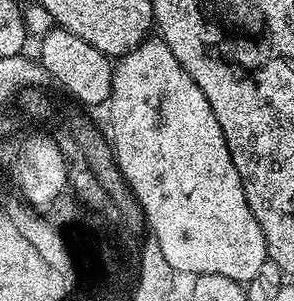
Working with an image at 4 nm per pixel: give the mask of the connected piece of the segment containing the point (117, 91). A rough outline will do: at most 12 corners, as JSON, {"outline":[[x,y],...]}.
{"outline":[[161,37],[113,64],[108,138],[175,273],[248,284],[266,238]]}

